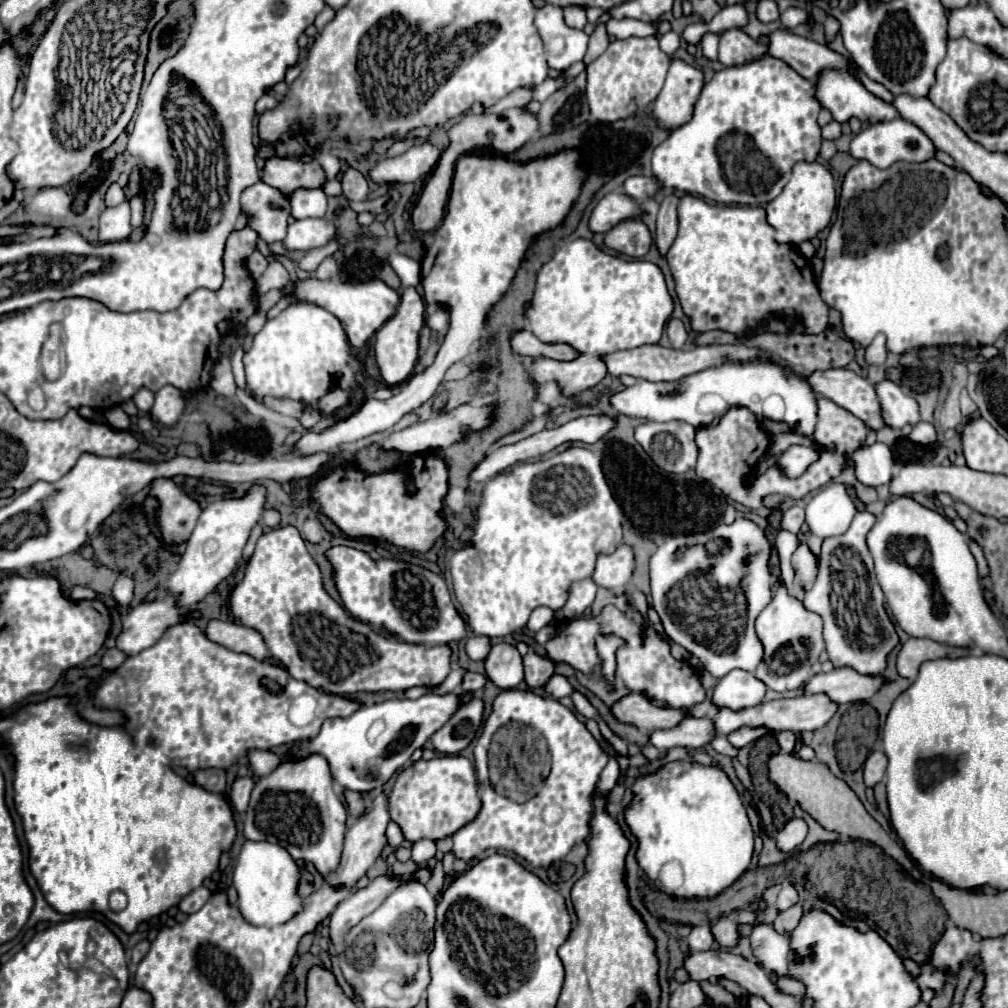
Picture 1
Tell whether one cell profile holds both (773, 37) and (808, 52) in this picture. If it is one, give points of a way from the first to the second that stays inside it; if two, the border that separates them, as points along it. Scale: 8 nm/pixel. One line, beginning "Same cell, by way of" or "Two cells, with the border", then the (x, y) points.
Same cell, by way of (804, 55)

